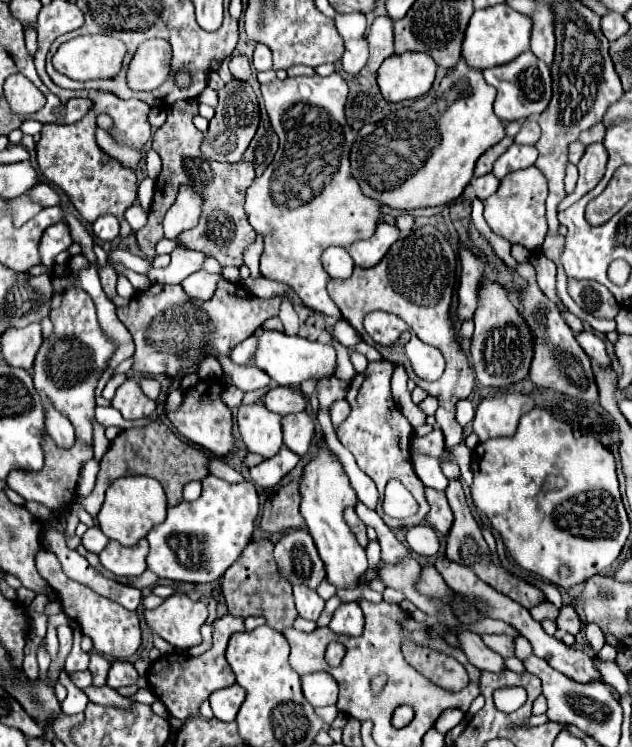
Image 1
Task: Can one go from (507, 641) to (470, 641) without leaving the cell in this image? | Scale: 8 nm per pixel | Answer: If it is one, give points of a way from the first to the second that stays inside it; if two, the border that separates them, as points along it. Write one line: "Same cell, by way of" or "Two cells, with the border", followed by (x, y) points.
Two cells, with the border (481, 635), (483, 642), (485, 642), (485, 644), (489, 648), (491, 648), (493, 652), (497, 652), (497, 654), (500, 654), (504, 658)

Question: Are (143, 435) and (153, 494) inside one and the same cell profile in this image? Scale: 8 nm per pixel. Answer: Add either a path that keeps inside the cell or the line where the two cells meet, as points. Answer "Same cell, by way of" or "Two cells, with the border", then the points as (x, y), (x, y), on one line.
Two cells, with the border (96, 519), (97, 514), (101, 511), (103, 502), (105, 502), (107, 488), (115, 480), (125, 476), (148, 476), (157, 480), (165, 491), (168, 507)

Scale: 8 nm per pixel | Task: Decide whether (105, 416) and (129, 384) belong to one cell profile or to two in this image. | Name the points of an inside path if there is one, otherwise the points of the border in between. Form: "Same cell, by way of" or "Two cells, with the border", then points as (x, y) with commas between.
Two cells, with the border (111, 406), (119, 410), (119, 412), (122, 414), (122, 417), (125, 420), (141, 420), (146, 419), (151, 415), (154, 415)

